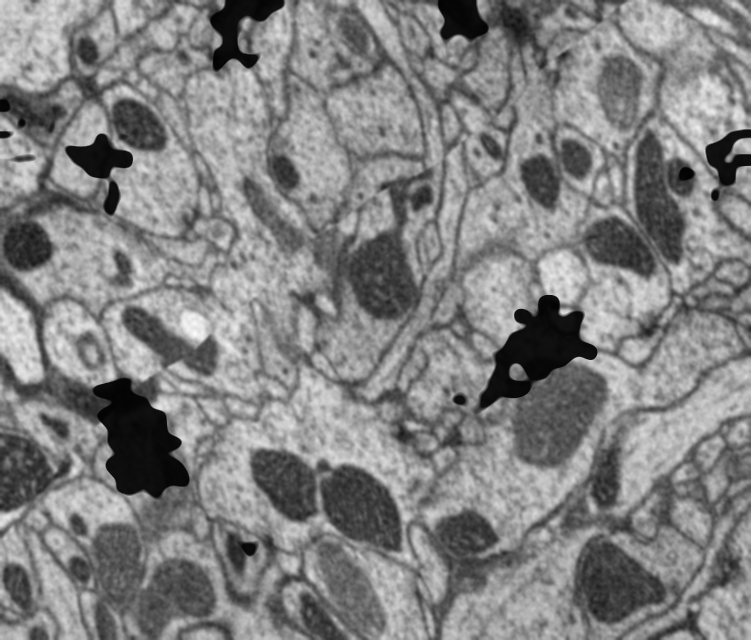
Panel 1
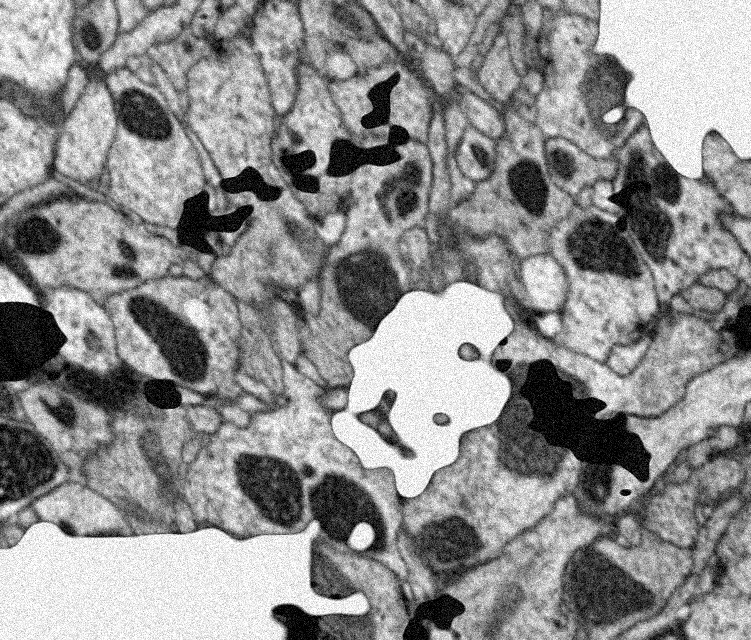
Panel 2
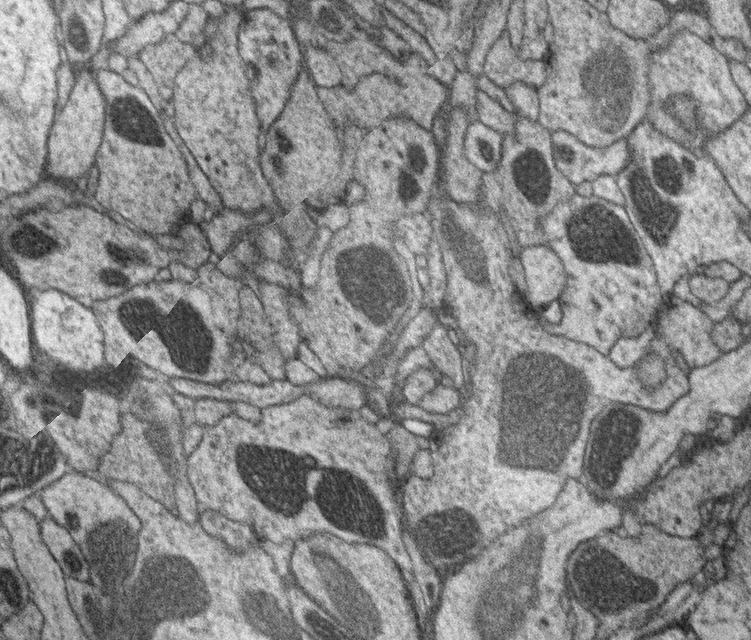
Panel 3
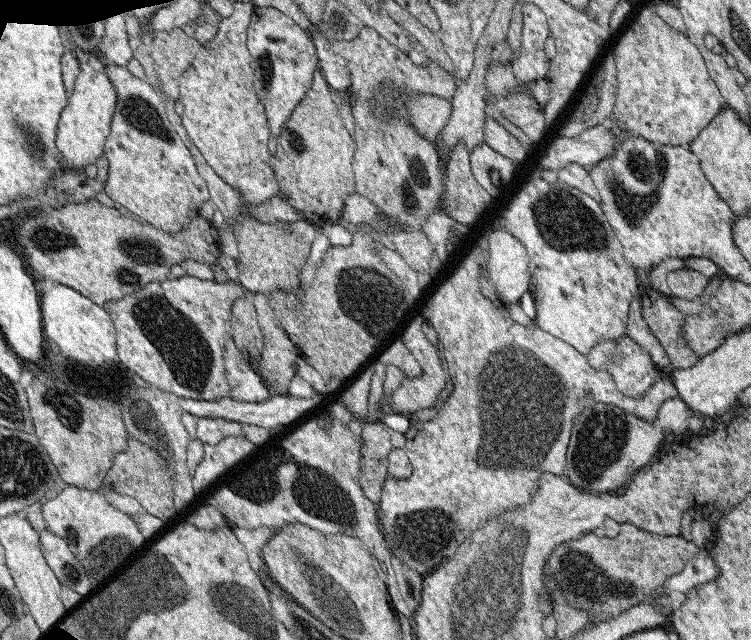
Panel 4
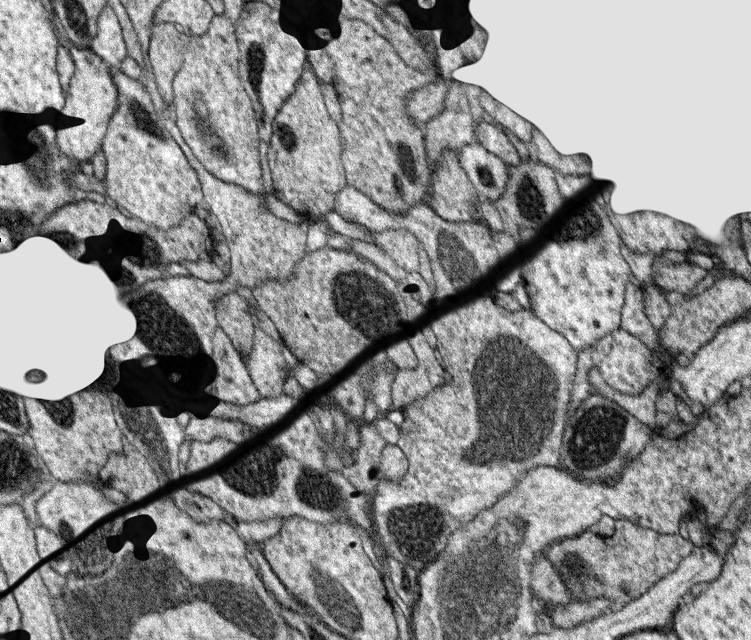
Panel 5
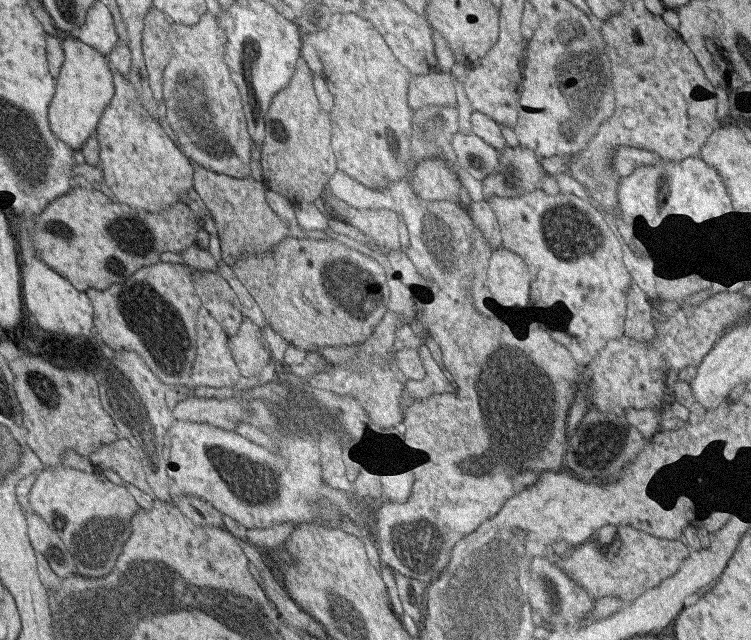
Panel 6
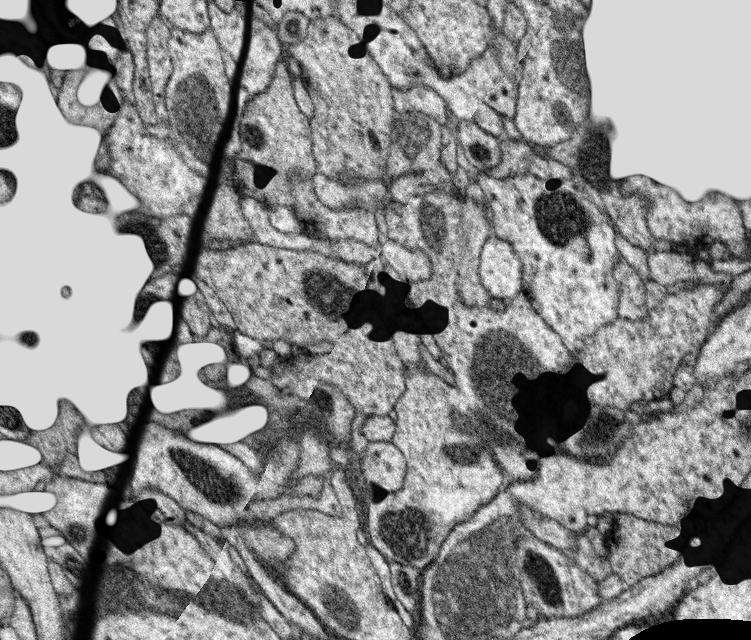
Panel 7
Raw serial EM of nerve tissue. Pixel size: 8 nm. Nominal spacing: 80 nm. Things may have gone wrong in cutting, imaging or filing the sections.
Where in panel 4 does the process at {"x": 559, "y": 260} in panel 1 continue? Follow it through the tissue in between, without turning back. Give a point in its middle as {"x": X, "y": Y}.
{"x": 510, "y": 271}

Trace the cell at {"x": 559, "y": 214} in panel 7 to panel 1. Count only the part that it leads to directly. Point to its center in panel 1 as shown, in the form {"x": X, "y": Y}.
{"x": 628, "y": 287}

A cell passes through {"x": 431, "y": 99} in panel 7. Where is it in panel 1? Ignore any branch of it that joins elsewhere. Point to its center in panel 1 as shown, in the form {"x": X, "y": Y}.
{"x": 376, "y": 115}

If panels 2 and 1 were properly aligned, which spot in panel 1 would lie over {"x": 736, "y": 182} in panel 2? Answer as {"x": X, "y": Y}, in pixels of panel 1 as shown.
{"x": 744, "y": 174}

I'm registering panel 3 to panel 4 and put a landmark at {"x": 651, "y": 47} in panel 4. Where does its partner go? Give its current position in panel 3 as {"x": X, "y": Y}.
{"x": 671, "y": 52}

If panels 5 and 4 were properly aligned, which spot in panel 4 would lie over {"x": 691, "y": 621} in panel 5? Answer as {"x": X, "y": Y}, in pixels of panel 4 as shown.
{"x": 688, "y": 620}

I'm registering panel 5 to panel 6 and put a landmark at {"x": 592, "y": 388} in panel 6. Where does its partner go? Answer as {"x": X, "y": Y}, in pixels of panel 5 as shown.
{"x": 584, "y": 376}

